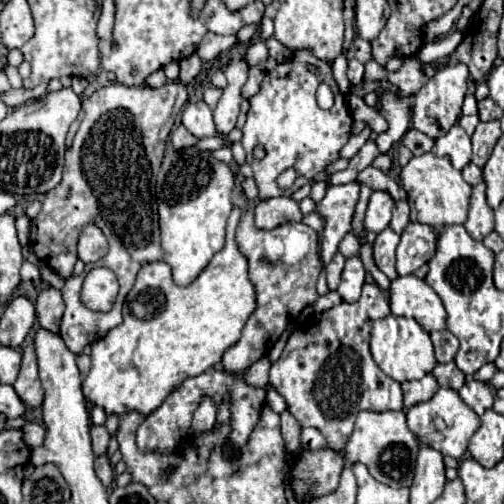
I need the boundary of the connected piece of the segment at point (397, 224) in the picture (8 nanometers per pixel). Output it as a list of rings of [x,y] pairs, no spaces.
[[[399,200],[399,202],[395,202],[393,218],[391,218],[389,226],[393,228],[395,234],[401,234],[407,224],[409,224],[409,204],[405,200]]]

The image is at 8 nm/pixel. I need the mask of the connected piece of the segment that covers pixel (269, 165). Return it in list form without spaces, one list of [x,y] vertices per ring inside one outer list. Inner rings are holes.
[[[309,48],[295,50],[293,58],[277,64],[275,70],[267,72],[259,92],[249,98],[249,104],[251,108],[247,112],[247,122],[243,126],[241,144],[247,152],[247,164],[253,168],[253,178],[259,188],[259,200],[267,200],[273,196],[291,196],[297,188],[313,180],[331,162],[335,162],[339,158],[339,150],[347,144],[351,136],[353,118],[349,114],[345,94],[339,92],[339,86],[331,74],[331,66],[325,60],[313,56]],[[307,64],[317,66],[319,76],[311,74],[307,70]],[[319,82],[325,82],[335,96],[335,104],[329,110],[319,108],[315,100]],[[257,144],[265,146],[267,154],[263,160],[253,158],[253,148]],[[289,168],[295,168],[297,178],[291,188],[281,190],[277,186],[277,176]]]

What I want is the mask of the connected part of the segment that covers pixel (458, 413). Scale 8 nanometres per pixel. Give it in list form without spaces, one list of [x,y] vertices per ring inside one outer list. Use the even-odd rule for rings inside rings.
[[[439,388],[431,400],[411,406],[407,412],[407,426],[421,444],[435,448],[443,456],[453,456],[457,460],[467,452],[469,438],[477,432],[479,424],[479,416],[451,388]]]

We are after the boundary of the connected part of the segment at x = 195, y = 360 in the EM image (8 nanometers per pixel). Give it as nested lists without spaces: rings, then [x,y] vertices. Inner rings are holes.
[[[235,206],[229,216],[225,248],[211,258],[207,268],[189,286],[177,286],[165,262],[151,262],[139,270],[137,280],[123,302],[123,322],[91,346],[91,372],[83,380],[83,396],[89,404],[101,406],[107,414],[115,416],[127,412],[147,416],[163,404],[175,384],[181,384],[187,376],[197,376],[217,364],[223,352],[239,340],[245,320],[255,308],[255,290],[247,278],[247,260],[235,244],[235,224],[239,214],[241,210]]]

